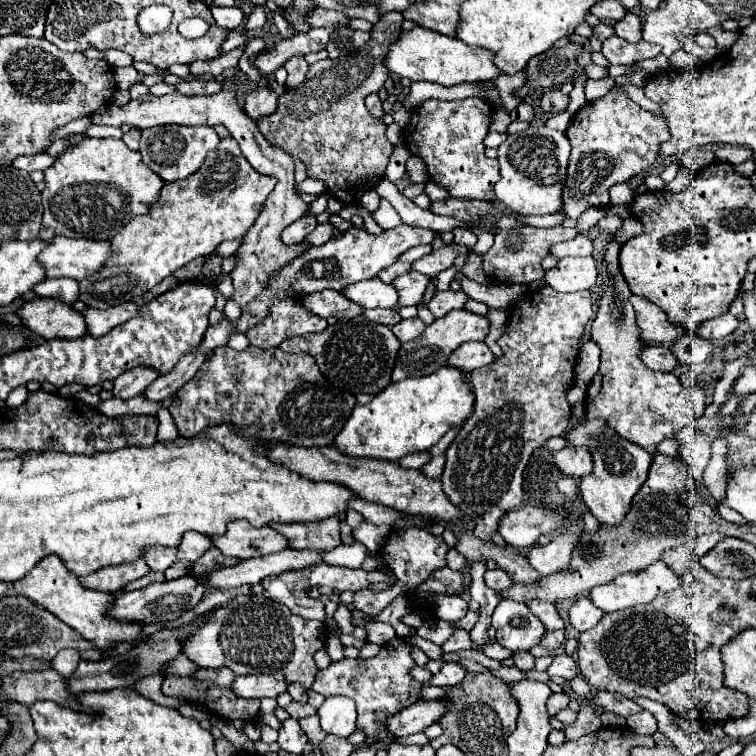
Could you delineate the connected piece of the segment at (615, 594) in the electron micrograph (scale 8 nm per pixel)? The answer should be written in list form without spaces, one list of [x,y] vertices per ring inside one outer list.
[[[661,560],[653,562],[641,572],[617,576],[613,582],[595,586],[591,600],[605,612],[633,608],[637,604],[651,604],[659,594],[671,592],[681,586],[681,578]]]

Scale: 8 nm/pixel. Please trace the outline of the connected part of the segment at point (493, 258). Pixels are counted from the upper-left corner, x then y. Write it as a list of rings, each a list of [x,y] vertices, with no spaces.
[[[523,226],[523,228],[511,228],[511,230],[499,230],[495,234],[495,244],[487,254],[483,254],[483,270],[497,282],[505,284],[531,284],[535,280],[541,280],[545,276],[545,270],[541,266],[541,260],[549,256],[549,250],[557,242],[571,240],[579,234],[577,228],[565,228],[565,226],[555,226],[555,228],[533,228],[533,226]]]

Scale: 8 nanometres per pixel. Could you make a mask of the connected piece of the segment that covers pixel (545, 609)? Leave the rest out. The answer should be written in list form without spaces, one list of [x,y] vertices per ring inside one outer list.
[[[533,598],[533,600],[527,600],[527,606],[545,624],[547,630],[559,630],[559,628],[563,628],[563,620],[561,620],[557,608],[551,602]]]

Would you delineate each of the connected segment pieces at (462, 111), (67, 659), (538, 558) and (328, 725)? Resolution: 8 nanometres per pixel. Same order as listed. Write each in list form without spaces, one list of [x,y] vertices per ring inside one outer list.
[[[481,98],[453,102],[427,100],[413,112],[413,120],[403,130],[411,154],[421,156],[431,180],[443,186],[453,198],[495,200],[493,186],[499,182],[499,162],[487,158],[483,146],[493,112],[493,106]]]
[[[61,650],[55,658],[53,658],[53,668],[63,674],[65,678],[69,678],[69,674],[73,674],[77,670],[77,664],[79,664],[79,652],[77,650]]]
[[[573,532],[557,534],[551,538],[547,546],[533,546],[529,550],[527,560],[541,576],[565,572],[569,568],[571,554],[579,544],[581,544],[581,538]]]
[[[329,696],[317,710],[321,718],[321,728],[327,734],[335,734],[339,738],[349,738],[355,732],[355,702],[345,696]]]

